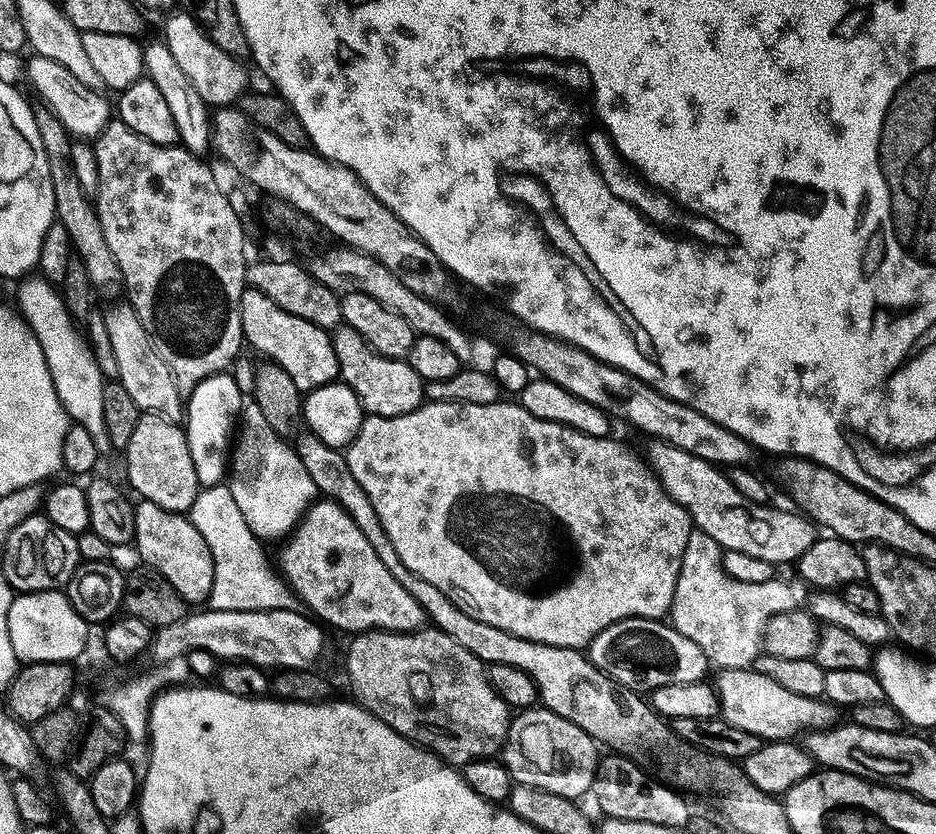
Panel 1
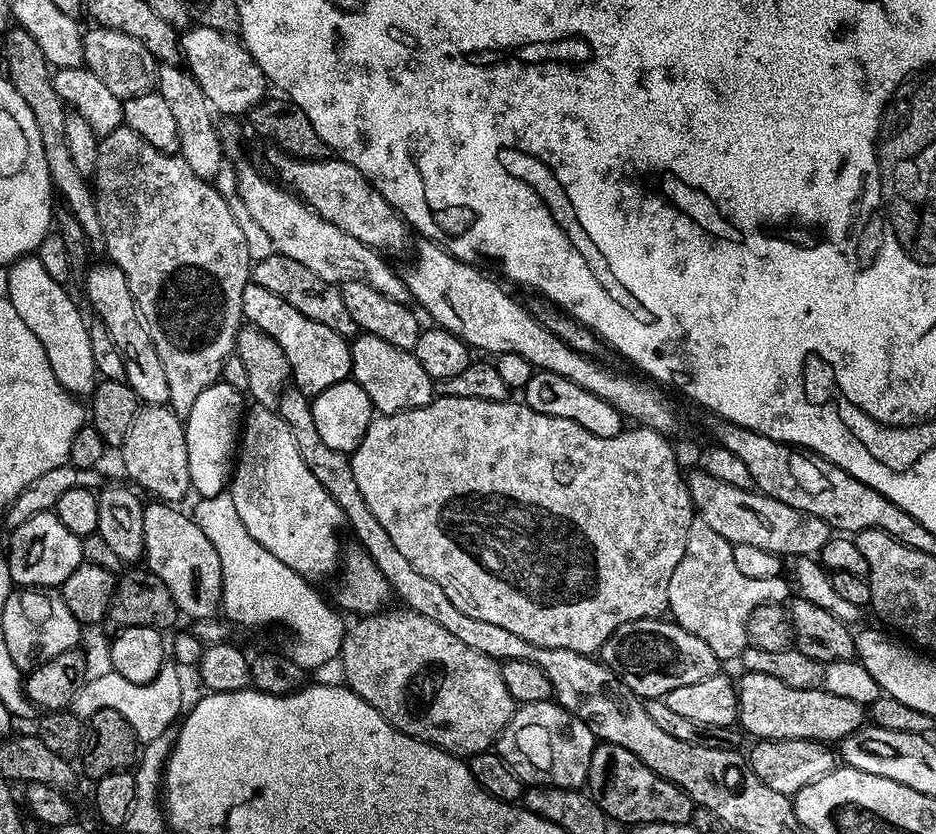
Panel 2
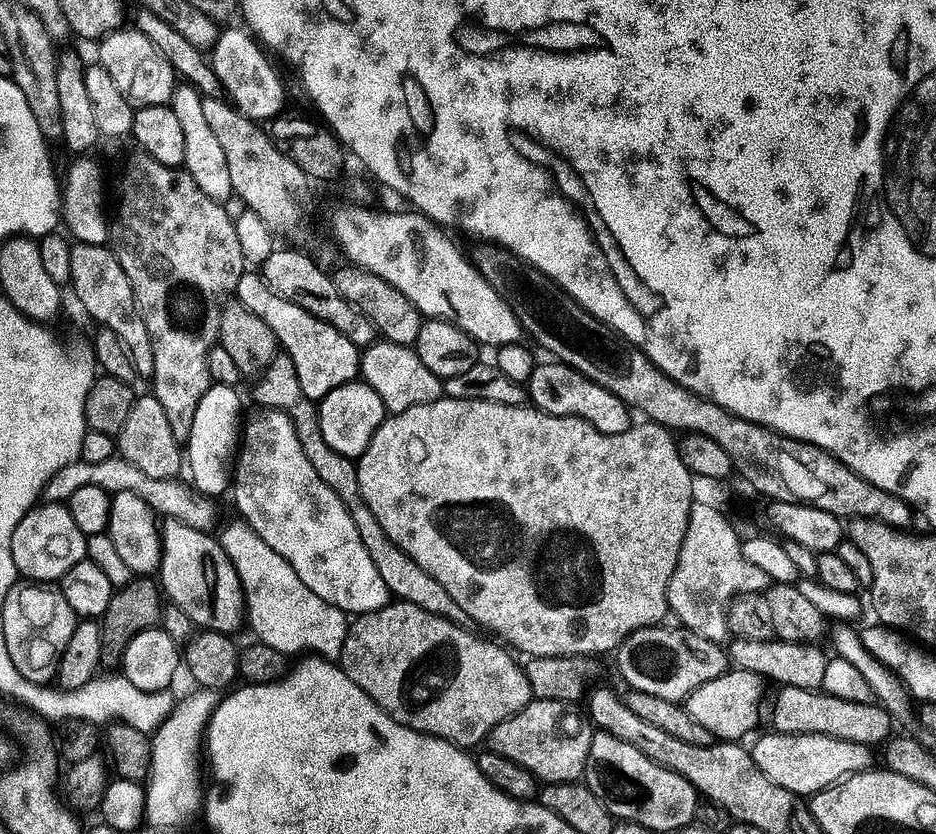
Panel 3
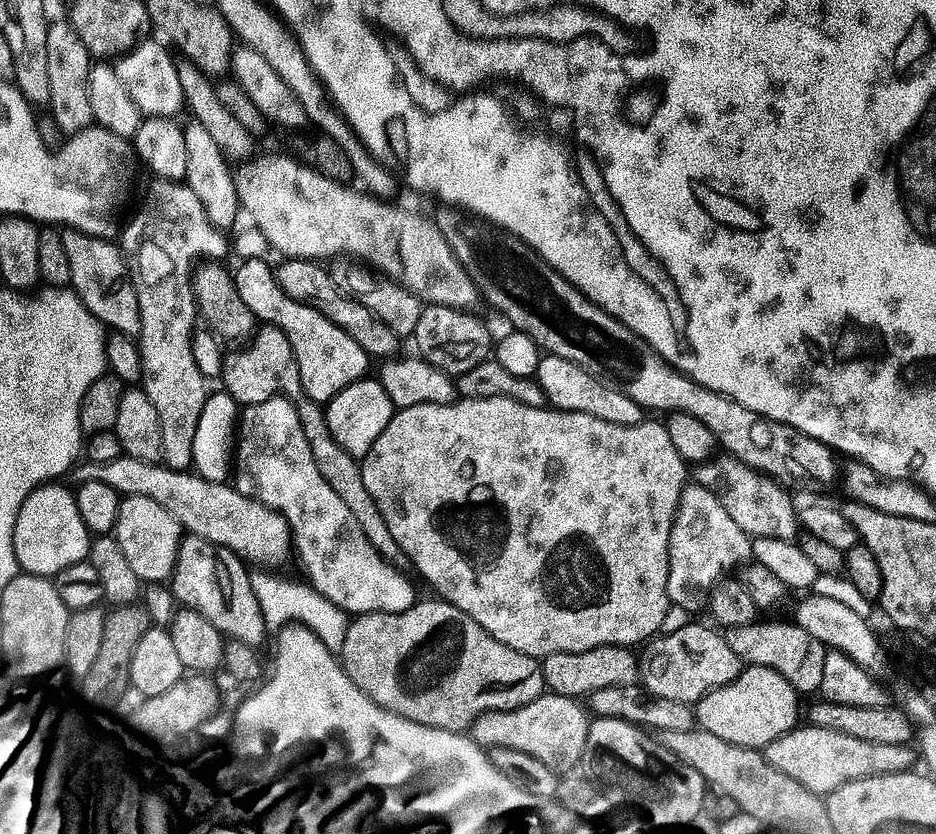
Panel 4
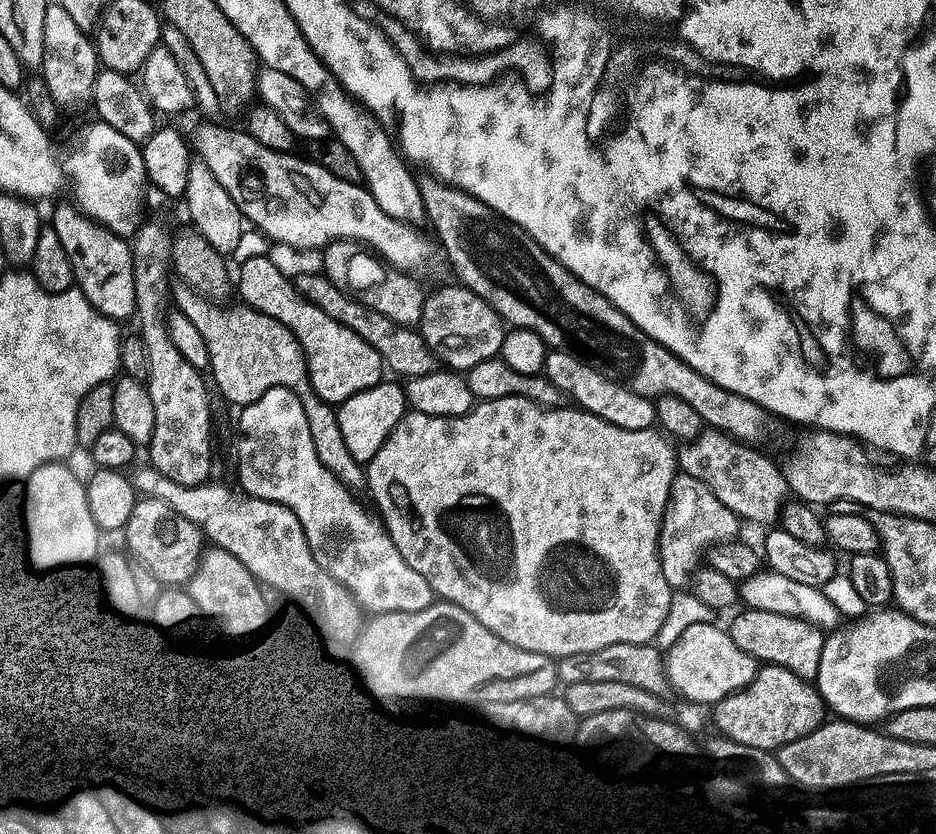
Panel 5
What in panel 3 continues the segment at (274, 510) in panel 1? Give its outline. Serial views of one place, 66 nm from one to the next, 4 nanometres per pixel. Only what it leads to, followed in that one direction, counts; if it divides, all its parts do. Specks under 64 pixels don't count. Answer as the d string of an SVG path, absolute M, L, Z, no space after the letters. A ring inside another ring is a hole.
M271 408L257 409L245 419L241 435L242 447L233 471L232 495L234 494L234 502L241 513L241 519L274 552L291 564L302 583L321 600L348 616L380 612L387 608L392 602L389 587L374 566L374 560L370 558L370 552L362 542L358 526L355 526L345 503L318 477L318 472L306 457L292 419Z

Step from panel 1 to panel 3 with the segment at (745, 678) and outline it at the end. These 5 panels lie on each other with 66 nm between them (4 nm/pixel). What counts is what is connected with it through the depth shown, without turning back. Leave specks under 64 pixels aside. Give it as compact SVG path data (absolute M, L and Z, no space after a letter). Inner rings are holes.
M780 688L777 693L776 701L772 704L771 725L777 732L785 732L788 736L822 734L869 748L881 747L893 737L892 730L896 725L888 711L876 702L847 702L823 691L811 692L797 688Z

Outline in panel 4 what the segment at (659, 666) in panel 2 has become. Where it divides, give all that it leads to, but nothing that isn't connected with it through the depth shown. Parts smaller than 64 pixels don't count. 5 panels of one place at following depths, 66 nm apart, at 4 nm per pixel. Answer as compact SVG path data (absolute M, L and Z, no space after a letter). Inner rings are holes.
M688 624L669 636L653 639L638 656L644 691L658 699L695 706L706 694L738 679L746 667L744 661L730 650L727 639L712 628L704 624Z

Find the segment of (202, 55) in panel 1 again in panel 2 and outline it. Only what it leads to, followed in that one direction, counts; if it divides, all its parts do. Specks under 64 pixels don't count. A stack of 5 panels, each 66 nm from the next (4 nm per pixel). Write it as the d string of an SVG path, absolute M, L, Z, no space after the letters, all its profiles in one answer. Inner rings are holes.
M199 26L193 27L183 33L182 56L186 64L188 60L187 67L198 86L202 86L202 94L206 94L213 109L223 117L245 117L269 95L268 75L264 73L262 66L258 66L243 39L235 35Z

